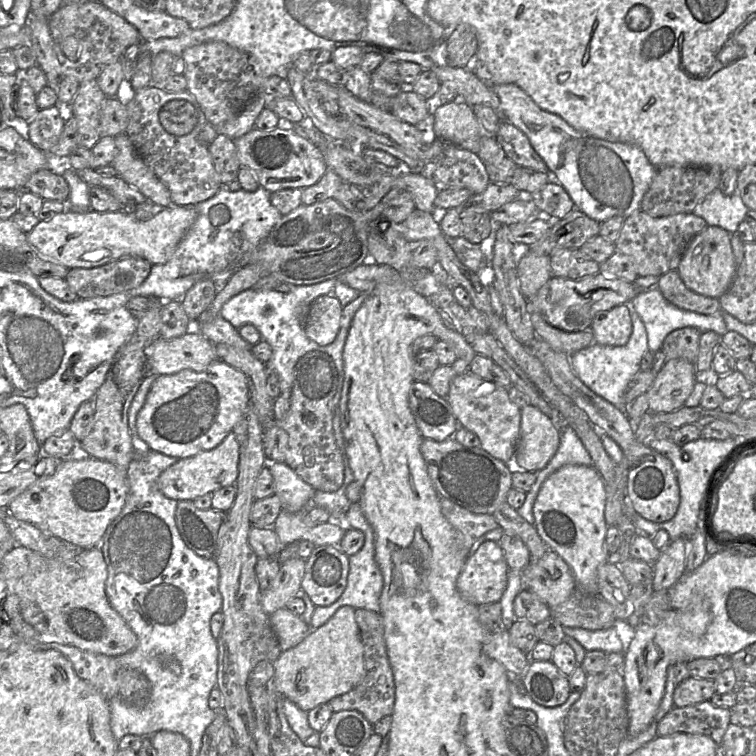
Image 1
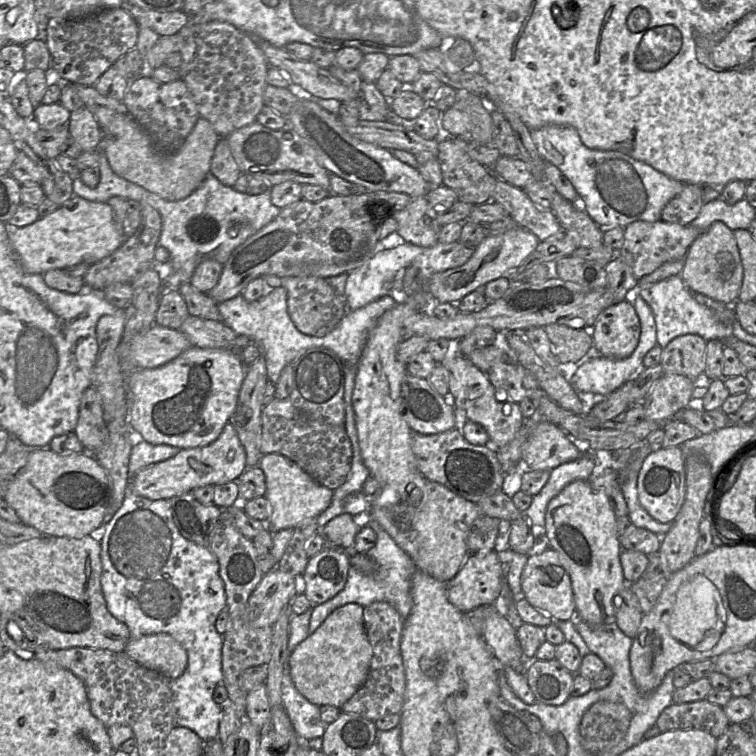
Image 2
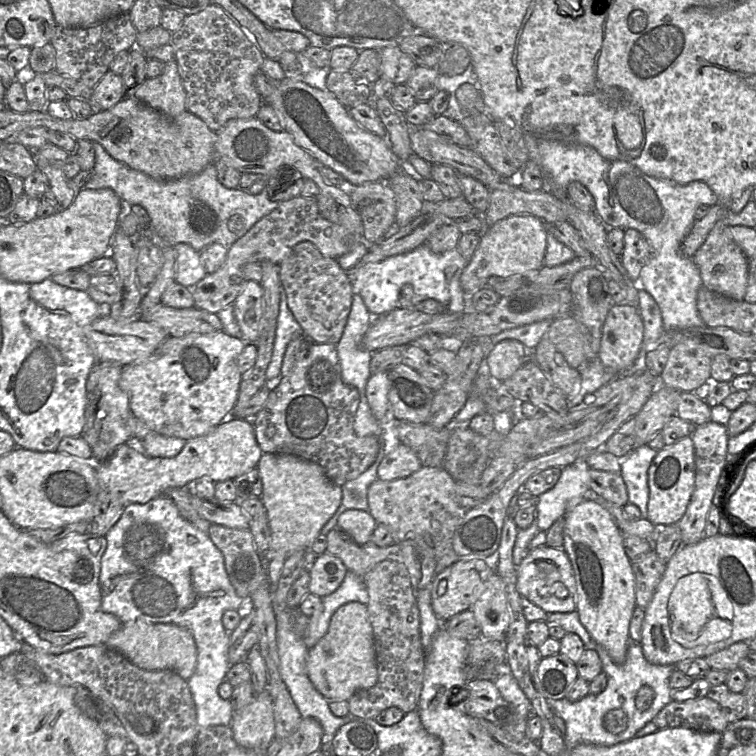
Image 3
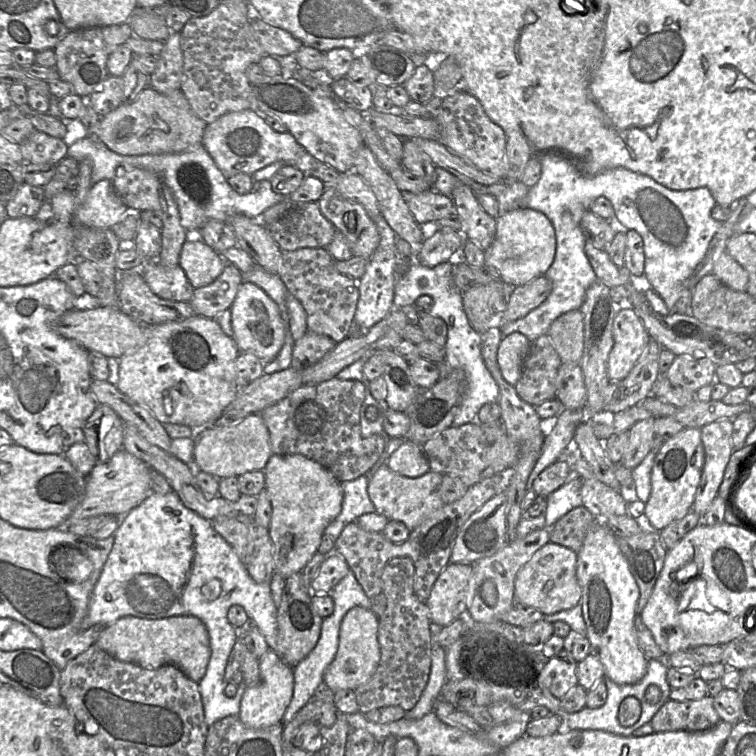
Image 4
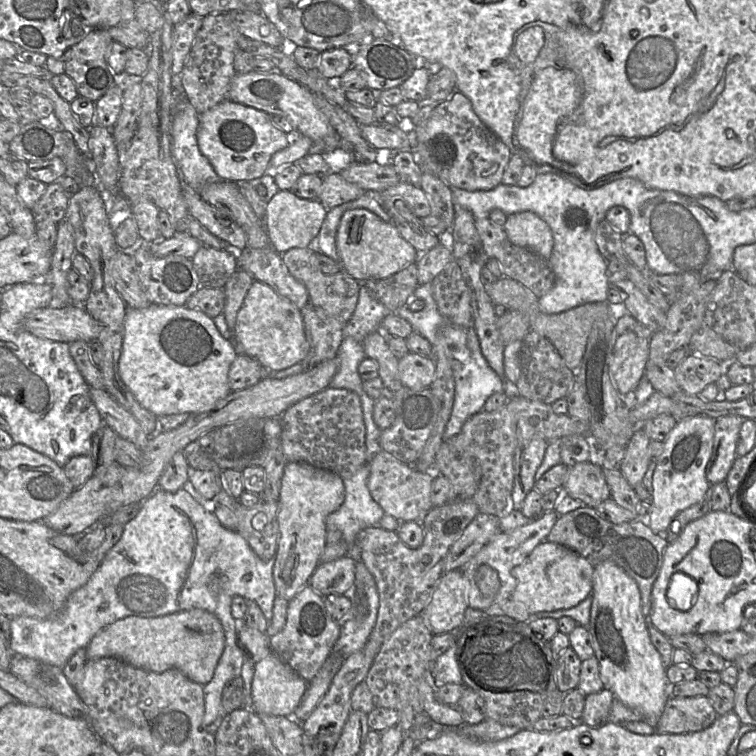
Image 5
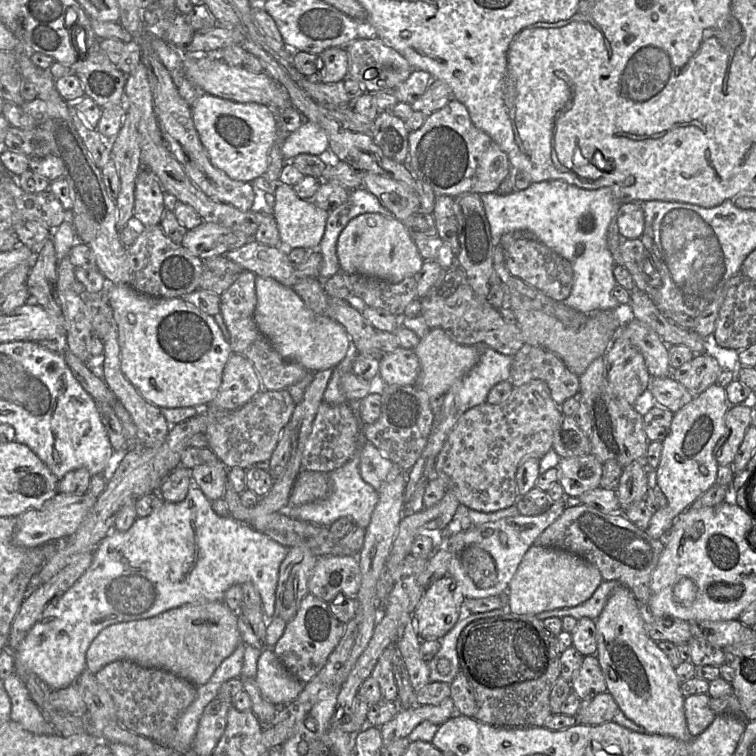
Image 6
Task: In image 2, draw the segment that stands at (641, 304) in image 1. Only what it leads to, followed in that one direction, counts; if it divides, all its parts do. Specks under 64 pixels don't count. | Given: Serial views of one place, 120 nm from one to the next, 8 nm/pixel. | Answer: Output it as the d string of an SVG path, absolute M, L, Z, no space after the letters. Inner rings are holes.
M680 275L671 276L649 287L639 287L635 293L650 306L654 314L657 345L661 348L666 347L674 338L687 334L699 335L705 341L735 339L731 338L730 323L723 322L714 311L699 304Z

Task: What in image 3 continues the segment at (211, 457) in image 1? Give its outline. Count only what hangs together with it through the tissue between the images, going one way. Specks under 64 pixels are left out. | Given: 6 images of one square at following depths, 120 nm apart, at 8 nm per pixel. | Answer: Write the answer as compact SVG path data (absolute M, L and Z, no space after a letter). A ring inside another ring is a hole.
M230 416L207 435L190 439L182 451L173 458L149 457L143 452L120 445L105 461L95 463L99 491L106 493L113 504L126 507L130 504L144 504L159 497L170 488L186 488L197 479L206 478L221 482L234 480L253 468L263 452L257 443L252 419Z

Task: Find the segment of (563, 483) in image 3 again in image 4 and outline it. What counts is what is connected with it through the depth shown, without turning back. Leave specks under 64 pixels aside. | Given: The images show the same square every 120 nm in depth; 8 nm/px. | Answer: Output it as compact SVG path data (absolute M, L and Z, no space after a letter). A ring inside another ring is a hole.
M580 476L572 477L557 490L547 496L548 504L545 527L553 525L570 510L583 506L581 487L583 479Z

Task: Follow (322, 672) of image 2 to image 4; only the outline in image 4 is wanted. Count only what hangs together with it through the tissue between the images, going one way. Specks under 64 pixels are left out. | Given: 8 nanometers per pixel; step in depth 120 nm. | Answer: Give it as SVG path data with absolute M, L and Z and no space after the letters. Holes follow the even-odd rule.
M355 606L347 611L341 622L338 649L334 660L324 672L323 685L333 693L342 690L354 691L370 680L379 662L378 617L372 609Z

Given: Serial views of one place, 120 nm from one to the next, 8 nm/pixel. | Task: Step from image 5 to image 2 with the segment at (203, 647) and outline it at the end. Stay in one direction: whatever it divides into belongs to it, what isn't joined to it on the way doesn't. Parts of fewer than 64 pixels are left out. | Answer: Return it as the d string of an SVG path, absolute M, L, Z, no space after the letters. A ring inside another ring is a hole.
M165 633L129 639L124 652L139 665L160 673L170 680L180 677L186 670L186 650Z

